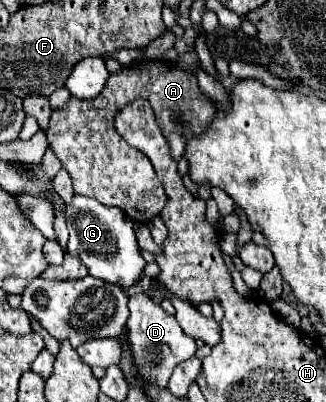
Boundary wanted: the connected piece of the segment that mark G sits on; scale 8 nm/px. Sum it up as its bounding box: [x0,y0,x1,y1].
[64,195,144,287]

